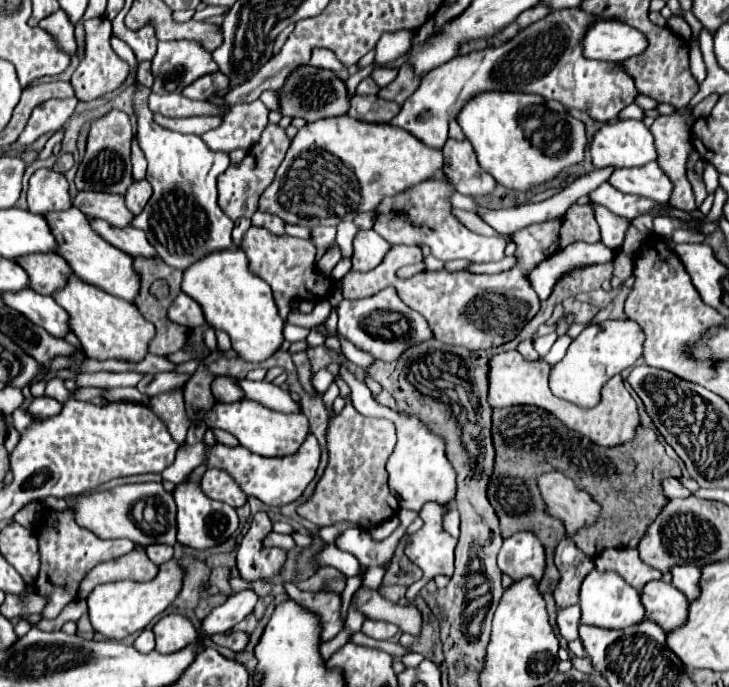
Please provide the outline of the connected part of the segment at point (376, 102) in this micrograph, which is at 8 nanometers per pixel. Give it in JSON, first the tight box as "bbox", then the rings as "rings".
{"bbox":[348,95,400,123],"rings":[[[354,95],[350,99],[348,115],[368,123],[390,123],[398,115],[400,107],[392,101],[384,101],[378,95]]]}

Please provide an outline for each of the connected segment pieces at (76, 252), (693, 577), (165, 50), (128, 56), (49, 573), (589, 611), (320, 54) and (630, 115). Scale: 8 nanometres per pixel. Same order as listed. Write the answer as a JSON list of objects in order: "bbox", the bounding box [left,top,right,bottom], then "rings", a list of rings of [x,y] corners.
[{"bbox":[46,207,138,301],"rings":[[[72,207],[66,211],[56,211],[56,213],[46,213],[46,223],[50,225],[50,231],[54,233],[54,239],[58,241],[58,249],[54,251],[56,255],[62,255],[62,259],[70,265],[70,269],[74,269],[74,273],[90,283],[96,285],[100,289],[104,289],[106,293],[112,293],[116,297],[122,297],[126,301],[134,301],[134,297],[138,295],[138,275],[132,269],[132,257],[126,255],[124,251],[118,251],[116,247],[112,247],[110,243],[106,243],[98,233],[92,231],[92,227],[88,225],[86,217],[80,213],[80,209]]]},{"bbox":[670,565,700,599],"rings":[[[674,565],[670,569],[672,575],[672,585],[682,591],[688,599],[698,597],[698,581],[700,581],[700,569],[690,567],[690,565]]]},{"bbox":[152,41,218,95],"rings":[[[166,41],[166,45],[158,45],[154,59],[168,59],[152,67],[152,91],[158,95],[182,93],[182,89],[198,77],[218,71],[212,53],[198,41]]]},{"bbox":[112,37,138,67],"rings":[[[112,37],[112,49],[114,49],[124,61],[128,61],[130,67],[136,67],[136,65],[138,65],[138,61],[136,61],[132,49],[130,49],[124,41],[118,41],[118,37]]]},{"bbox":[36,509,136,619],"rings":[[[72,509],[60,513],[60,511],[50,511],[44,517],[44,525],[38,531],[38,543],[40,543],[40,575],[36,579],[36,591],[38,595],[48,597],[48,605],[42,613],[44,619],[54,619],[64,605],[76,599],[80,581],[84,575],[94,569],[98,563],[118,559],[130,551],[136,549],[132,541],[126,539],[100,539],[88,529],[76,525]]]},{"bbox":[580,569,644,629],"rings":[[[592,569],[588,577],[584,577],[582,581],[580,609],[582,609],[582,623],[604,629],[624,629],[644,619],[644,607],[640,603],[638,591],[616,573],[598,573],[598,569]]]},{"bbox":[310,49,344,73],"rings":[[[314,49],[310,63],[312,63],[314,67],[318,67],[318,69],[330,69],[330,71],[334,71],[334,73],[338,73],[338,71],[344,67],[344,65],[336,59],[336,55],[334,55],[332,51],[326,51],[326,49]]]},{"bbox":[618,103,644,119],"rings":[[[632,103],[624,111],[620,111],[618,119],[644,119],[644,109],[638,107],[636,103]]]}]

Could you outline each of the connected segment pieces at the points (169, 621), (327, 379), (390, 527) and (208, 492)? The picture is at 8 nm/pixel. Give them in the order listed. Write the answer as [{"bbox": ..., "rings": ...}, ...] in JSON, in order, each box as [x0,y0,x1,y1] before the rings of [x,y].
[{"bbox":[152,613,196,653],"rings":[[[178,613],[164,615],[154,625],[152,631],[156,635],[156,651],[158,653],[174,653],[196,641],[194,625],[190,623],[188,617],[178,615]]]},{"bbox":[311,368,334,394],"rings":[[[324,368],[313,375],[311,383],[318,393],[323,394],[333,382],[333,378],[334,376]]]},{"bbox":[369,515,399,541],"rings":[[[395,515],[380,526],[372,528],[369,533],[375,541],[381,541],[382,539],[389,537],[399,524],[399,518]]]},{"bbox":[201,467,248,509],"rings":[[[218,467],[206,469],[206,473],[202,475],[201,488],[206,497],[210,497],[214,501],[222,501],[234,509],[244,507],[248,501],[246,493],[242,493],[242,489],[234,481],[234,477],[230,477],[230,473],[226,473],[224,469],[218,469]]]}]

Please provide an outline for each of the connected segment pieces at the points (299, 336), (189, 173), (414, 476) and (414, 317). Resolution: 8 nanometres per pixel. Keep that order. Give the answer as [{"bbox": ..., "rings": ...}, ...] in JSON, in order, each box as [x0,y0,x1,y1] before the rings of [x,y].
[{"bbox":[284,323,308,343],"rings":[[[290,323],[284,327],[284,339],[290,341],[290,343],[302,341],[302,339],[306,339],[306,337],[308,337],[308,331],[302,329],[302,327],[296,327],[296,325],[290,325]]]},{"bbox":[130,85,234,271],"rings":[[[138,85],[134,107],[138,115],[136,139],[146,153],[146,179],[150,181],[154,193],[144,211],[136,215],[130,225],[146,233],[150,245],[158,251],[166,265],[184,271],[188,265],[206,257],[208,253],[232,247],[230,233],[234,223],[222,213],[222,209],[218,209],[216,203],[216,179],[228,169],[230,155],[210,151],[200,135],[184,135],[156,125],[146,105],[148,95],[150,89]]]},{"bbox":[340,363,456,513],"rings":[[[343,363],[340,364],[340,375],[352,389],[352,403],[358,413],[362,413],[366,417],[384,417],[396,425],[398,445],[394,447],[394,453],[390,455],[390,459],[386,463],[386,471],[388,471],[390,491],[396,497],[400,497],[400,507],[420,513],[422,505],[430,503],[430,501],[434,501],[438,505],[448,505],[456,493],[456,473],[446,459],[444,441],[440,437],[436,437],[434,433],[430,433],[428,427],[422,421],[418,421],[416,417],[408,417],[404,413],[398,413],[398,411],[388,409],[388,407],[380,405],[378,401],[374,401],[366,383],[360,383]]]},{"bbox":[338,287,432,361],"rings":[[[386,287],[368,299],[358,301],[342,299],[338,303],[338,333],[344,335],[348,341],[352,341],[358,349],[368,351],[372,357],[382,361],[394,361],[412,343],[432,339],[432,331],[428,329],[426,319],[420,313],[406,307],[398,299],[394,287]]]}]

